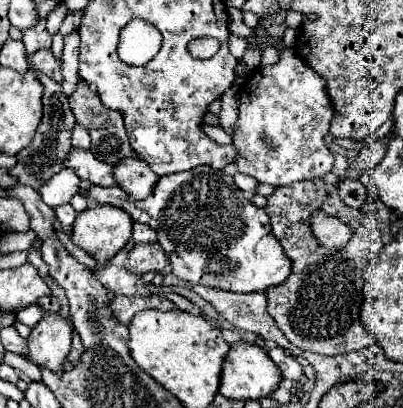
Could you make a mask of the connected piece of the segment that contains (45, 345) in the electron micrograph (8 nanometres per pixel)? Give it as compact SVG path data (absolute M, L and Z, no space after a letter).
M45 314L27 338L27 360L63 374L63 364L71 348L71 326L57 314Z

